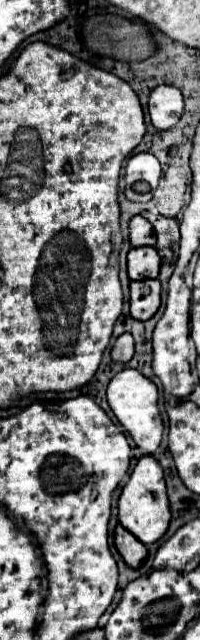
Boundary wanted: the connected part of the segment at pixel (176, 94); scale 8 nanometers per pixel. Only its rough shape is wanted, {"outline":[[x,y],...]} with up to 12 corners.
{"outline":[[156,86],[148,112],[152,126],[178,124],[184,102],[176,86]]}

